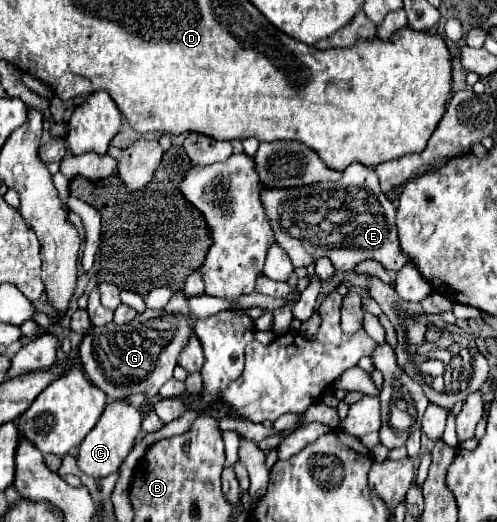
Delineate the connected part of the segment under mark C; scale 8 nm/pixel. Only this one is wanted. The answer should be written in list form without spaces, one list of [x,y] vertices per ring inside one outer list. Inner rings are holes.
[[[126,400],[108,402],[98,424],[90,430],[90,434],[78,446],[80,470],[92,478],[102,478],[112,472],[118,472],[118,466],[130,454],[136,438],[140,436],[140,424],[142,424],[142,412],[138,408],[130,406]]]

